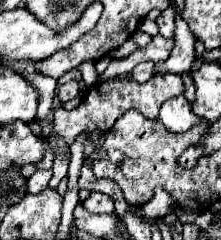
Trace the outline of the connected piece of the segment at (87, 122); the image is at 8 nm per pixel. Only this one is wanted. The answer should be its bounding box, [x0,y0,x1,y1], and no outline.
[54,72,184,158]

